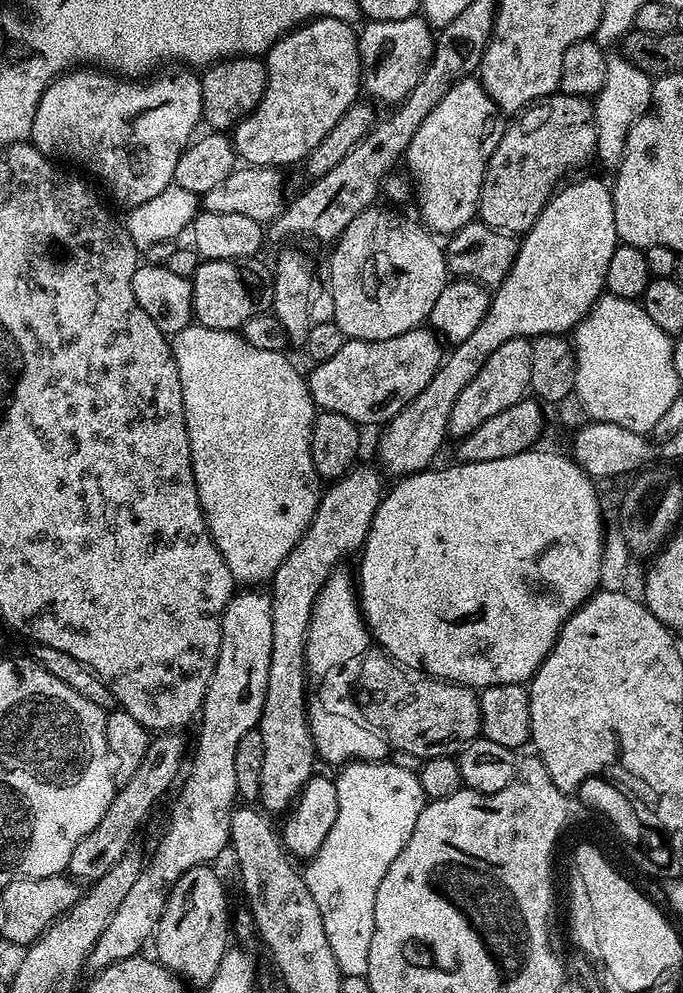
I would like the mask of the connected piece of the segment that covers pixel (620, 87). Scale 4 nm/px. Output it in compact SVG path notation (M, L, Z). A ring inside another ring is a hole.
M623 58L613 59L606 66L606 82L594 98L596 110L596 155L609 170L619 165L626 150L626 138L632 129L632 123L644 115L652 106L653 77L647 76L638 66Z

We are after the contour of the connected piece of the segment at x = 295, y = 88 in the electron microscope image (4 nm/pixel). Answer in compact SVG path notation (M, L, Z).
M323 16L320 20L310 20L307 24L302 24L298 28L292 29L287 36L277 40L276 44L266 54L266 63L268 66L268 81L266 82L266 90L262 94L262 102L258 102L258 106L246 119L236 125L231 133L230 139L235 145L237 157L245 165L256 165L258 167L275 168L283 166L282 164L296 164L307 161L308 156L314 150L314 146L318 146L318 142L322 142L322 138L326 138L326 134L330 134L330 130L334 130L334 122L338 122L338 118L342 118L342 114L346 114L346 110L350 110L352 104L357 103L358 97L362 92L362 69L360 66L360 45L358 43L357 33L352 32L353 25L347 20L335 20L334 18L326 18Z

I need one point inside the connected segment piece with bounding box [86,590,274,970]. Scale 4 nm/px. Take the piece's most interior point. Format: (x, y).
(198, 832)

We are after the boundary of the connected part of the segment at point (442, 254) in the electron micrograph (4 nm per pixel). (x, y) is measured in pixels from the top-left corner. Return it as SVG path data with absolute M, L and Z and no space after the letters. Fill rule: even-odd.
M373 206L358 214L331 249L331 315L333 323L337 324L347 339L378 341L419 327L431 315L434 302L438 300L450 276L445 249L441 244L439 246L437 237L423 223L380 207Z

